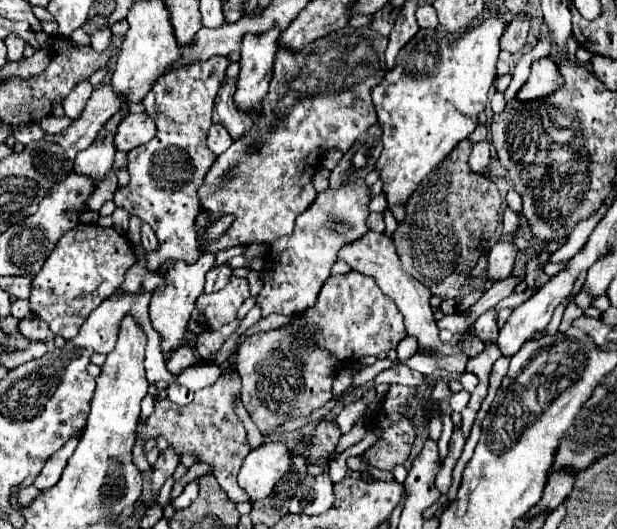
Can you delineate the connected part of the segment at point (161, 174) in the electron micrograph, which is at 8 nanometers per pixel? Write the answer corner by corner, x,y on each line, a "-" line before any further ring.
215,56
193,63
179,71
163,75
153,89
145,95
145,111
157,123
157,135
145,145
129,151
129,175
131,181
115,191
115,205
139,215
159,239
159,249
147,253
149,271
157,271
159,263
167,259
179,259
187,265
199,257
195,239
197,217
197,185
203,183
209,167
215,163
215,155
207,149
205,139
211,127
211,111
215,95
225,79
230,61
225,56

